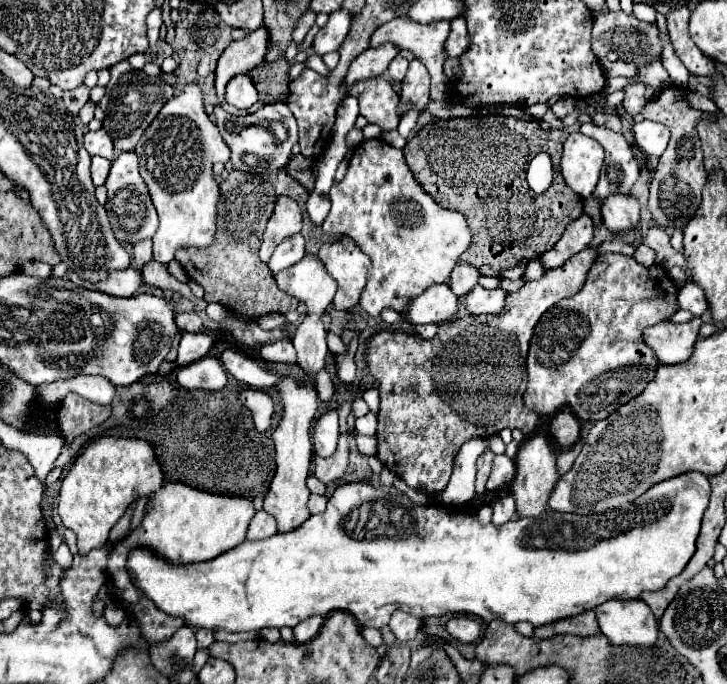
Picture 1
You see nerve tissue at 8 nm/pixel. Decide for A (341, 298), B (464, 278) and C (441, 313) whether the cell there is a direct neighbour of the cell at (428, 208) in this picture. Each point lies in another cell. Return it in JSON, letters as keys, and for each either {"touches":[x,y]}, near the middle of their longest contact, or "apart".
{"A":{"touches":[367,256]},"B":{"touches":[451,272]},"C":{"touches":[421,293]}}

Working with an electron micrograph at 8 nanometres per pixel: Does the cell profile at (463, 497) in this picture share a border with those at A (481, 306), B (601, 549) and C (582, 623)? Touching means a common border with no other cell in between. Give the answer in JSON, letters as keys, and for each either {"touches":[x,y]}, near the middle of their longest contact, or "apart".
{"A":"apart","B":{"touches":[444,505]},"C":"apart"}

